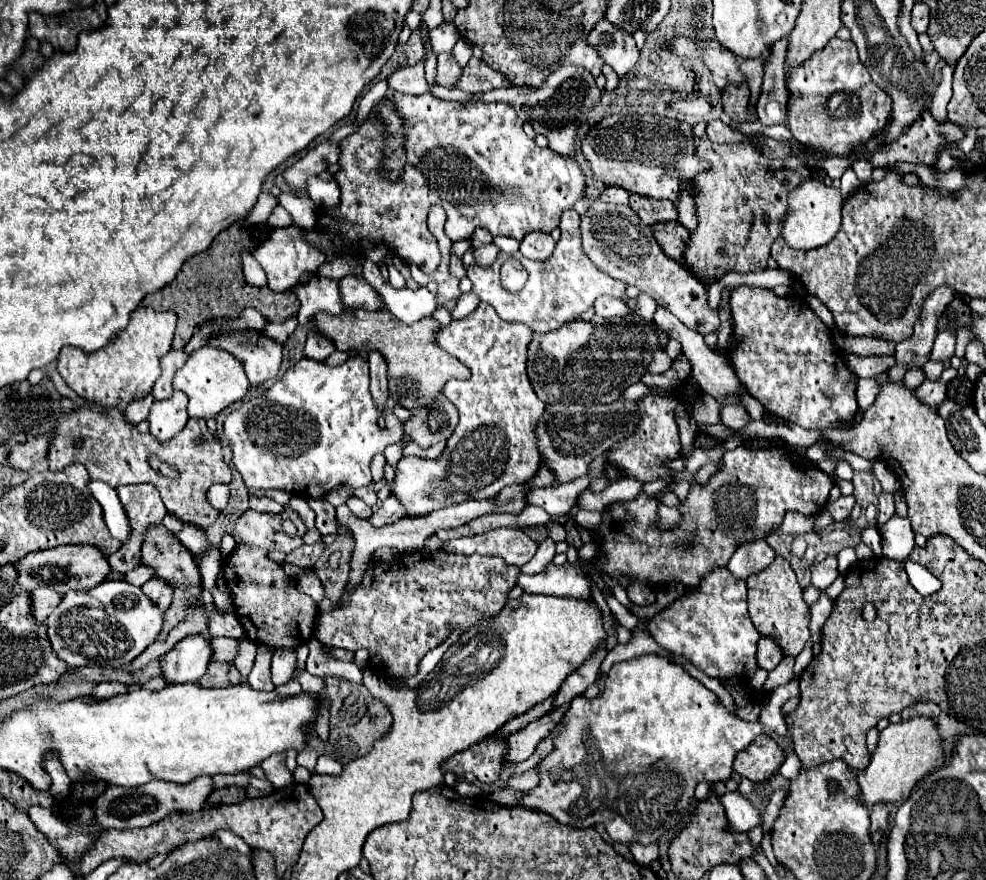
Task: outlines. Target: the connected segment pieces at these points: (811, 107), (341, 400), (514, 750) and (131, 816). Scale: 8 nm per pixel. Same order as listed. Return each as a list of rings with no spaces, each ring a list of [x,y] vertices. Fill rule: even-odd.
[[[833,37],[827,47],[815,51],[807,61],[789,69],[789,107],[787,125],[793,137],[805,147],[847,157],[855,147],[879,135],[891,113],[891,97],[879,89],[865,65],[859,61],[853,41]]]
[[[303,357],[263,397],[229,413],[223,435],[247,487],[283,489],[301,499],[323,499],[339,485],[371,483],[371,459],[403,437],[403,423],[391,413],[395,405],[389,397],[387,427],[379,429],[379,411],[369,393],[369,363],[363,357],[351,357],[339,367]]]
[[[565,703],[565,707],[561,707],[561,709],[555,709],[555,711],[547,713],[547,715],[543,715],[541,719],[529,723],[525,729],[509,735],[507,737],[509,745],[507,745],[503,763],[511,765],[511,763],[525,761],[535,751],[537,743],[549,735],[549,731],[557,725],[557,721],[561,721],[561,717],[567,711],[567,707],[569,707],[569,703]]]
[[[199,777],[187,785],[179,785],[179,783],[167,783],[167,781],[159,781],[153,779],[141,787],[119,787],[113,785],[109,787],[99,799],[95,799],[93,809],[95,809],[95,817],[97,823],[103,829],[133,829],[133,827],[147,827],[155,821],[159,821],[161,817],[169,815],[171,811],[197,811],[205,805],[209,793],[213,791],[213,781],[211,777]]]

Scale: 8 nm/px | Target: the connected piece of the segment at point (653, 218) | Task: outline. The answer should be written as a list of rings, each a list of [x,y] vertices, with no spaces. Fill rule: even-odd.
[[[631,193],[629,205],[641,217],[645,225],[655,225],[657,221],[675,221],[677,219],[677,211],[673,203],[669,203],[667,199],[653,199],[653,197]]]

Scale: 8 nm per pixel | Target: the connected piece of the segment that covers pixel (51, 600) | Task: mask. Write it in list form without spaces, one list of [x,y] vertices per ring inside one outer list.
[[[49,587],[35,589],[31,593],[31,615],[33,615],[33,619],[43,623],[51,615],[51,611],[59,605],[59,601],[61,601],[61,595],[55,589],[49,589]]]

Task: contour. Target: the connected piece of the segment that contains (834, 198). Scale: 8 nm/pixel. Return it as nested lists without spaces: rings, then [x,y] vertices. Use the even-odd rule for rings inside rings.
[[[809,179],[805,183],[801,183],[795,193],[789,195],[789,209],[785,213],[785,221],[783,221],[783,229],[781,229],[781,237],[785,239],[785,243],[793,249],[815,249],[821,247],[825,243],[829,243],[835,233],[841,227],[841,207],[843,207],[843,197],[839,193],[839,189],[835,187],[827,187],[815,179]]]

